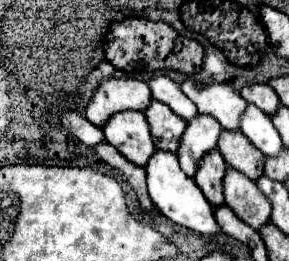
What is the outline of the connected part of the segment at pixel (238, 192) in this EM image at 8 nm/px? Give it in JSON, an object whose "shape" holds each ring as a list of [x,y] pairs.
{"shape":[[[228,168],[224,176],[224,200],[226,206],[230,206],[232,212],[242,218],[242,222],[258,232],[270,222],[270,200],[258,190],[256,182],[242,176],[242,172],[234,168]]]}

